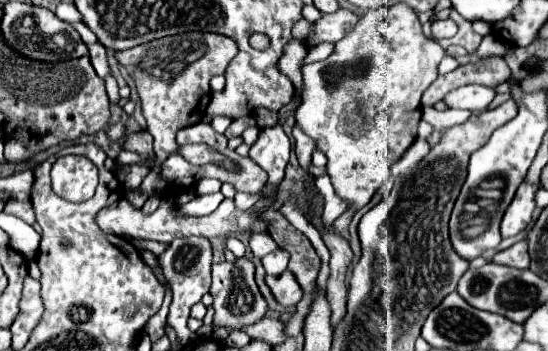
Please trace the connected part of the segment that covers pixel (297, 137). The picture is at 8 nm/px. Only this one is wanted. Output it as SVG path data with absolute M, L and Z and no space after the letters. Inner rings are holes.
M294 126L292 136L294 136L294 152L296 152L298 160L300 160L300 166L306 170L306 168L310 166L310 156L312 156L312 152L314 152L316 144L314 144L314 140L310 140L298 126Z

